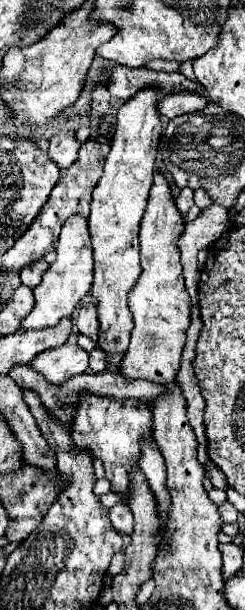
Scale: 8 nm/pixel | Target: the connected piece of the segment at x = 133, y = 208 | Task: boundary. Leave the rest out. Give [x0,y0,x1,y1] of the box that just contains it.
[89,89,167,371]

